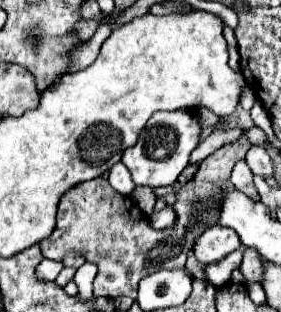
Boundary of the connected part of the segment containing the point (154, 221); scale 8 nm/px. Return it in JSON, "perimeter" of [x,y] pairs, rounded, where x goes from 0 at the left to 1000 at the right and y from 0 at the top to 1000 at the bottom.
{"perimeter":[[[594,657],[580,676],[552,676],[552,683],[530,696],[530,708],[537,708],[537,721],[544,721],[552,734],[587,734],[587,728],[601,728],[601,721],[623,715],[623,676]]]}

